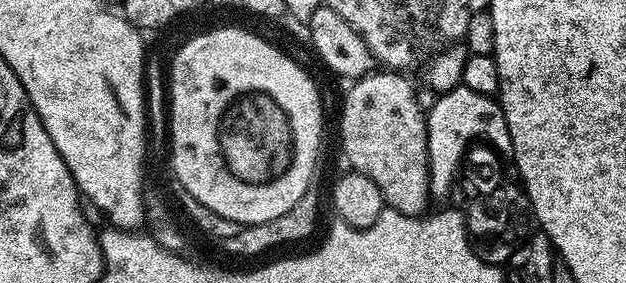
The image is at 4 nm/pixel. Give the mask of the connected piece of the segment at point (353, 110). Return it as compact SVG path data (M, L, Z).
M372 70L367 76L355 79L342 104L342 152L349 167L364 174L380 186L387 205L409 216L422 216L432 204L429 190L429 154L426 137L427 113L418 105L418 96L403 73L393 70Z

